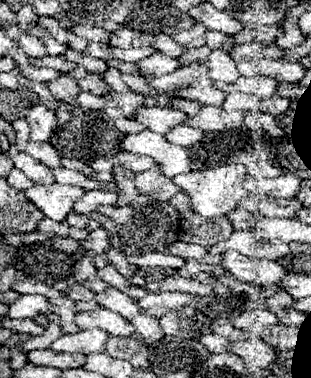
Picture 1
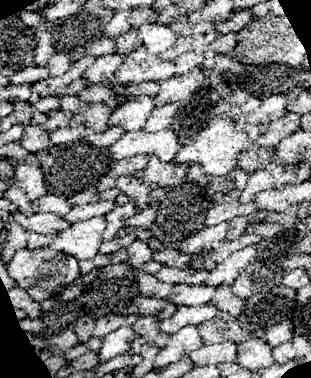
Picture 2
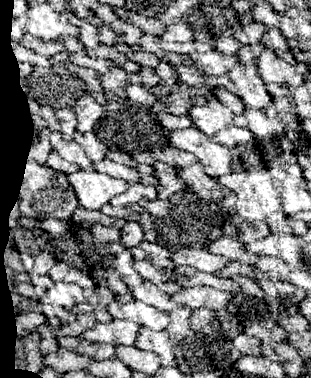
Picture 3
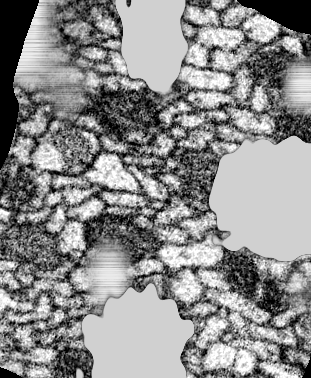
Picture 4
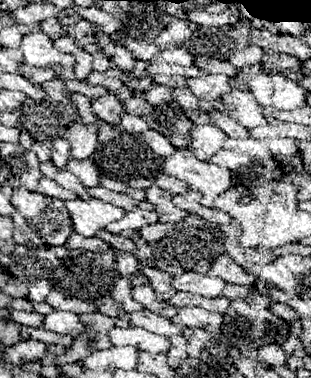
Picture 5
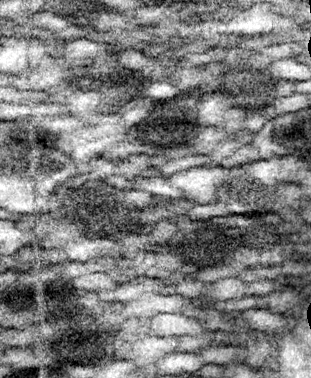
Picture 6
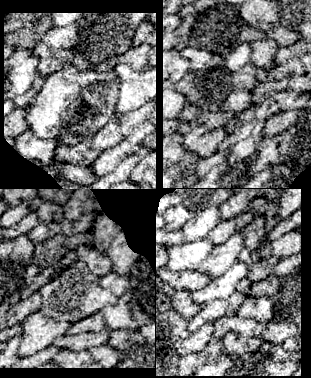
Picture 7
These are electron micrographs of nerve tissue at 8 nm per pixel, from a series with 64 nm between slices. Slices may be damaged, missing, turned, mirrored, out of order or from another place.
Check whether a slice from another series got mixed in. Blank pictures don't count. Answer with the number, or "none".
none

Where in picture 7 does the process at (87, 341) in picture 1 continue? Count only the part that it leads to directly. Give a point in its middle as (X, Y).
(222, 256)

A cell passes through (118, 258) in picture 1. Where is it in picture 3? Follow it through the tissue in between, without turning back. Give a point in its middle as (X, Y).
(161, 258)

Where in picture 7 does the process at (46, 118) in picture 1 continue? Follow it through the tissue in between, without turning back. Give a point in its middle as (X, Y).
(257, 8)

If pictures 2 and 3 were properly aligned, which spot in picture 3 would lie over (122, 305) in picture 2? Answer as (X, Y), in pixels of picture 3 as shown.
(83, 267)

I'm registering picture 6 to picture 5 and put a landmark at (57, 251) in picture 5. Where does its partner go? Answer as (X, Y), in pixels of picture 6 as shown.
(241, 220)

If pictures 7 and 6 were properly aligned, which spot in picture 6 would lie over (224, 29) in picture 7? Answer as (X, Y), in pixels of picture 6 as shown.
(165, 120)

